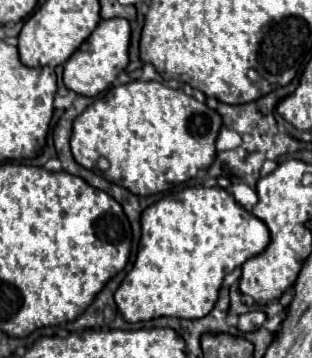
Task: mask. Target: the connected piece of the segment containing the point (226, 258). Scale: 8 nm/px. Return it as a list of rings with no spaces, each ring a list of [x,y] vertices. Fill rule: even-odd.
[[[219,186],[185,188],[143,212],[137,258],[117,288],[115,302],[129,323],[159,316],[203,318],[213,310],[225,274],[261,254],[269,240],[267,224],[239,206],[227,190]]]

